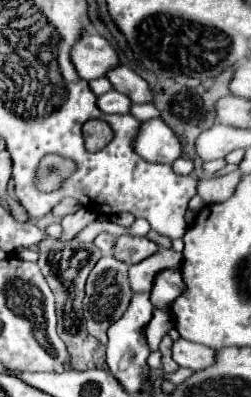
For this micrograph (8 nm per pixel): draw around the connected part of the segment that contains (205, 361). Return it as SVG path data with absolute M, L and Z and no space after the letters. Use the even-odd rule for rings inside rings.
M178 339L178 341L174 341L172 357L180 367L190 367L194 371L200 371L200 369L214 365L216 351L206 345L200 345L200 343Z

